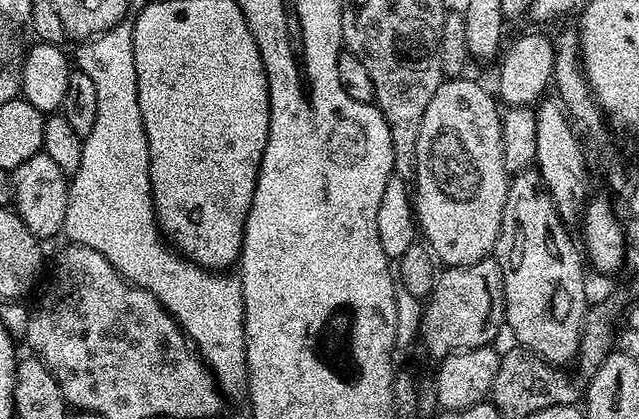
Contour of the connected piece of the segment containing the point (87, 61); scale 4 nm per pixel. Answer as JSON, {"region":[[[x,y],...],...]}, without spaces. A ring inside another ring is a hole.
{"region":[[[130,19],[123,20],[117,26],[105,30],[100,36],[94,36],[91,40],[82,41],[79,48],[73,52],[73,60],[77,65],[78,71],[89,74],[90,80],[93,81],[94,88],[97,89],[97,119],[93,122],[93,130],[83,137],[83,149],[81,150],[81,166],[75,171],[74,176],[70,177],[67,185],[67,209],[65,210],[65,222],[63,223],[62,235],[68,236],[66,239],[73,244],[89,246],[89,250],[97,250],[109,261],[117,271],[121,273],[129,284],[136,284],[139,288],[149,290],[157,302],[167,311],[172,318],[179,323],[187,339],[191,341],[196,352],[203,358],[203,363],[211,369],[211,375],[215,377],[216,384],[219,385],[220,392],[228,401],[248,399],[247,391],[247,343],[245,342],[245,310],[243,309],[243,287],[239,284],[239,277],[235,274],[216,274],[214,271],[195,264],[192,260],[176,254],[165,243],[165,237],[159,231],[159,224],[155,220],[155,207],[151,197],[151,179],[149,178],[149,142],[145,134],[145,122],[141,118],[141,106],[137,102],[137,66],[133,66],[133,23]]]}

